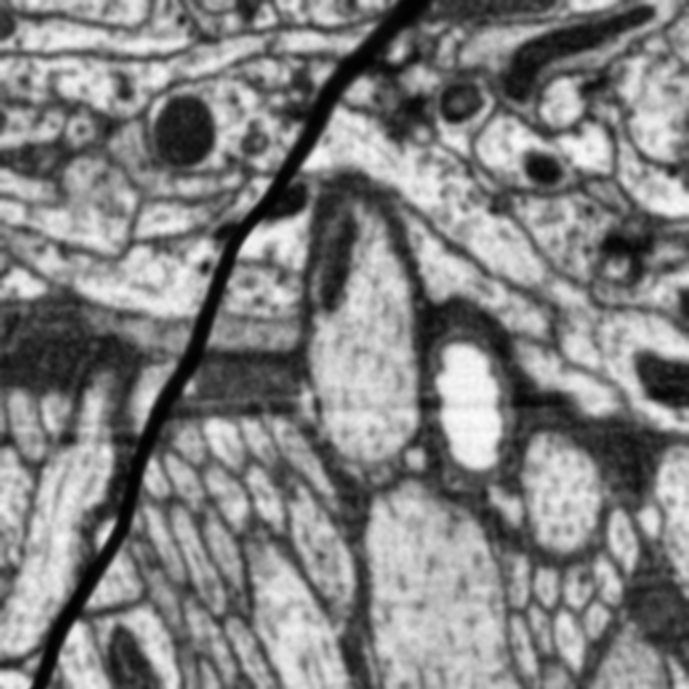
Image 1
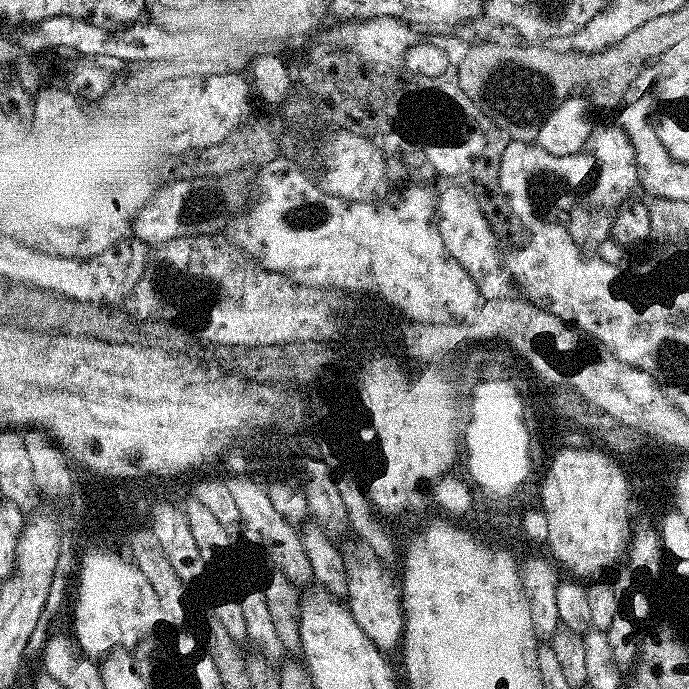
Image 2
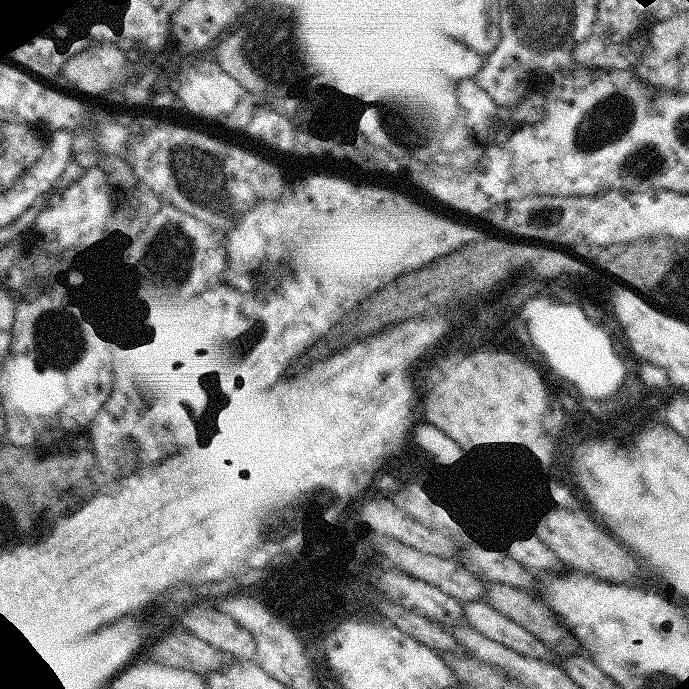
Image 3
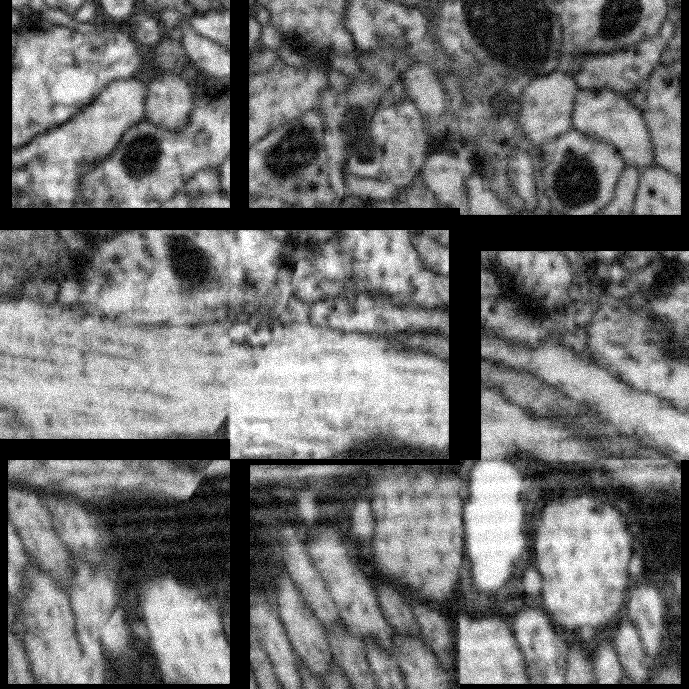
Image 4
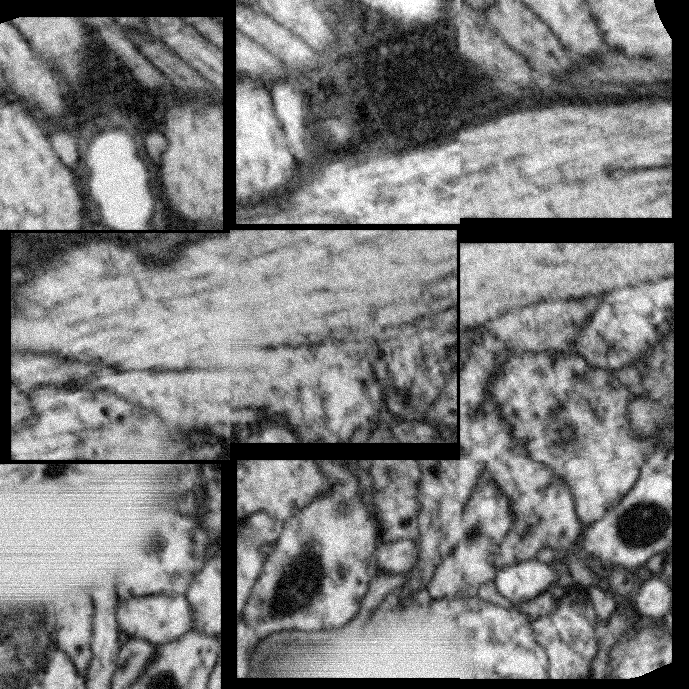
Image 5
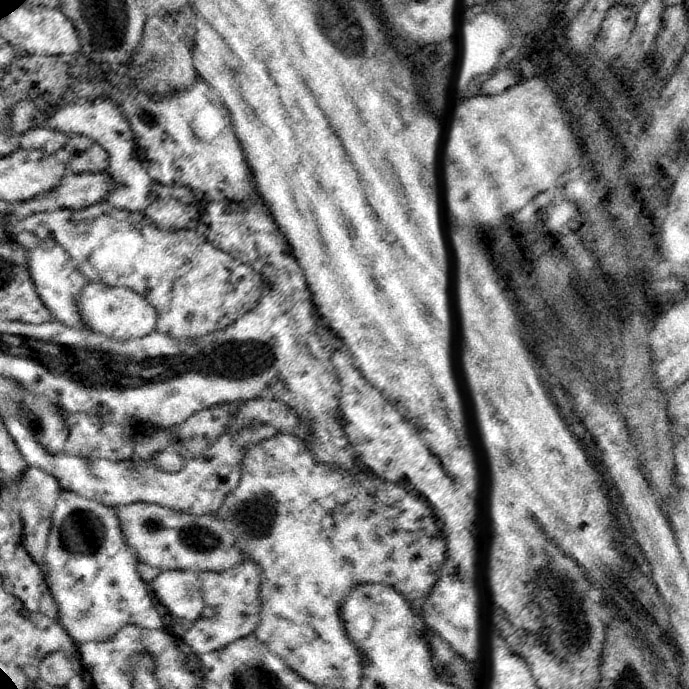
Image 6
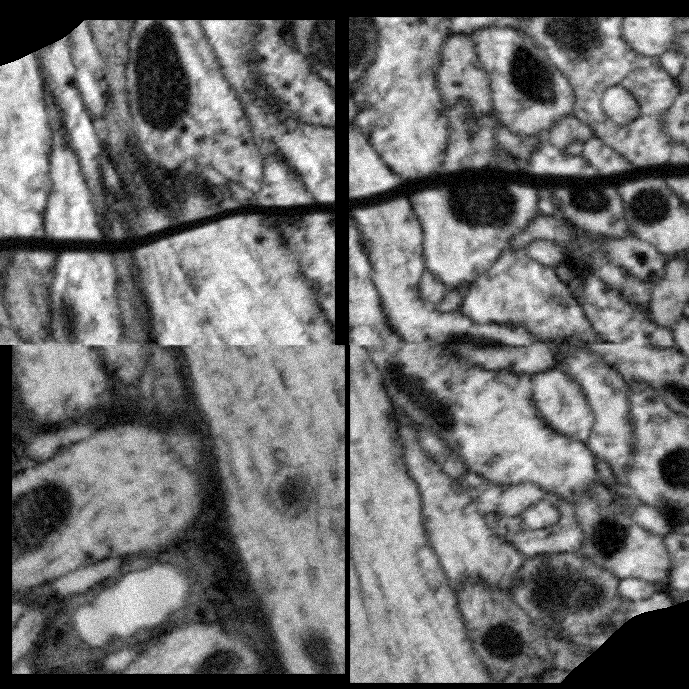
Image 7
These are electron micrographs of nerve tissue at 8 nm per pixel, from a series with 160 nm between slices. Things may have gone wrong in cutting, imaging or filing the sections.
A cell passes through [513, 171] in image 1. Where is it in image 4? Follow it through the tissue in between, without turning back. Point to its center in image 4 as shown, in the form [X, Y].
[581, 175]

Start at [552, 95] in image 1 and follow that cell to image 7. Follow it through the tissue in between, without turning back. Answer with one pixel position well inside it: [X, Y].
[561, 403]

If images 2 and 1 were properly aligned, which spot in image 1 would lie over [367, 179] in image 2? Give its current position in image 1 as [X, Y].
[358, 153]

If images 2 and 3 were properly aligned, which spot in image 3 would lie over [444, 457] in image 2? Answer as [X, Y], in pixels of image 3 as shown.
[509, 365]

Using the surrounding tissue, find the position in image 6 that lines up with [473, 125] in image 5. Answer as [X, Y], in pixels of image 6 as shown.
[568, 419]

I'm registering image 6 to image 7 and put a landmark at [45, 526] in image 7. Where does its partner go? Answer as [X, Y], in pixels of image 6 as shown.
[602, 84]

